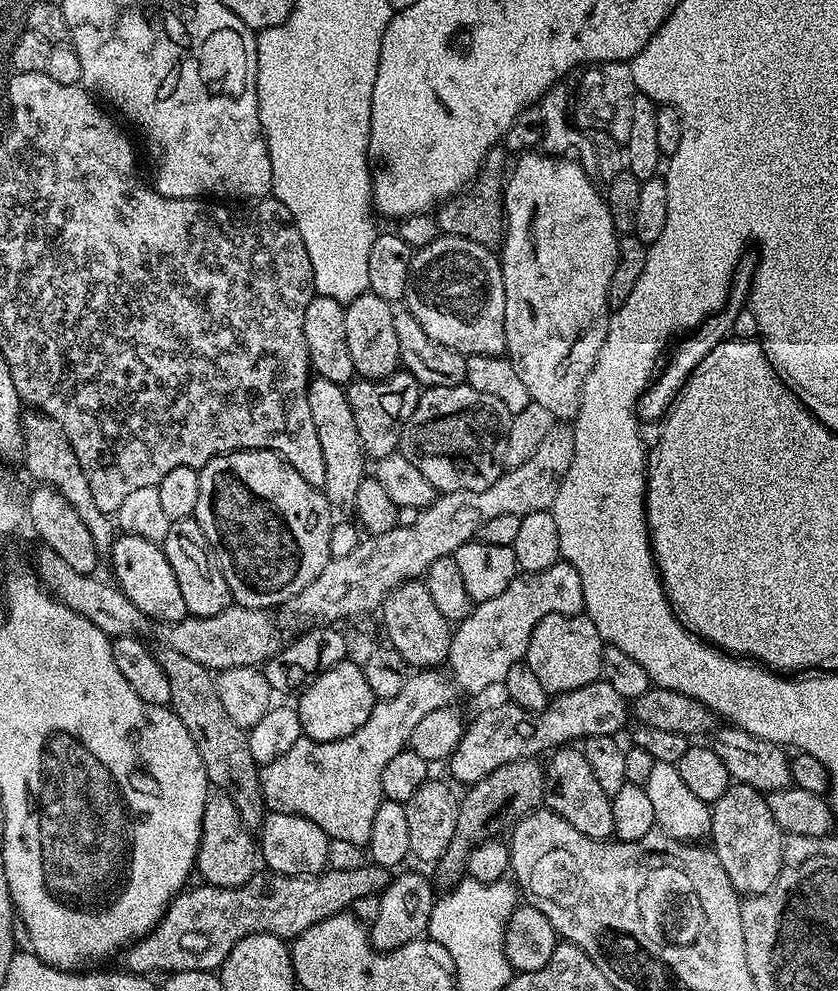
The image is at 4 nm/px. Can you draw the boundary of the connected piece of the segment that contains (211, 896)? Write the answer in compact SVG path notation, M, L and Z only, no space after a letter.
M368 862L358 870L328 868L314 876L287 876L281 872L260 870L237 888L215 888L212 884L201 883L200 888L189 887L172 897L164 916L154 925L152 931L147 932L141 940L135 941L123 953L123 956L125 955L123 967L137 974L156 974L152 972L171 974L186 970L210 972L223 965L230 950L242 938L265 932L271 936L278 936L285 942L291 942L306 930L310 930L310 926L318 926L318 922L326 918L347 913L358 898L383 892L389 881L389 869L379 868L376 864Z

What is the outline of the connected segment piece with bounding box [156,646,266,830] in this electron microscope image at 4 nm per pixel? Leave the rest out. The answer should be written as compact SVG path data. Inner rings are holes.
M164 646L161 649L156 652L156 661L162 666L166 678L170 678L170 707L182 726L190 730L190 738L194 738L198 754L202 754L202 766L206 766L209 785L226 793L234 806L238 806L238 814L242 814L242 822L250 830L260 829L266 809L260 789L260 768L250 754L248 732L238 727L230 714L226 714L222 698L218 698L216 676L209 668L178 654L178 650L173 648Z

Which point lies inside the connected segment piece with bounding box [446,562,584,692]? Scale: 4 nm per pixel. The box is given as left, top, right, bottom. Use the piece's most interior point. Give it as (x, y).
(495, 635)

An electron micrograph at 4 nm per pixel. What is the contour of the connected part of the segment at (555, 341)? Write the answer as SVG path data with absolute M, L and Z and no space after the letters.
M540 150L521 152L515 157L510 171L502 184L504 197L504 235L498 248L502 282L506 290L506 318L504 319L504 352L508 361L518 370L518 378L530 390L532 403L550 410L550 414L560 422L575 421L580 405L580 392L584 388L586 378L598 358L598 350L602 350L602 342L606 342L606 330L610 309L608 306L608 287L614 274L614 266L618 262L618 242L620 236L612 221L611 210L607 199L596 189L597 181L586 171L583 164L572 158L550 156Z

